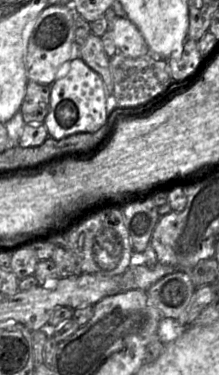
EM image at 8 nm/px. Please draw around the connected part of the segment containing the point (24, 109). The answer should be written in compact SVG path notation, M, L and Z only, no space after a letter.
M28 81L20 112L23 121L28 123L42 123L49 111L51 85Z

